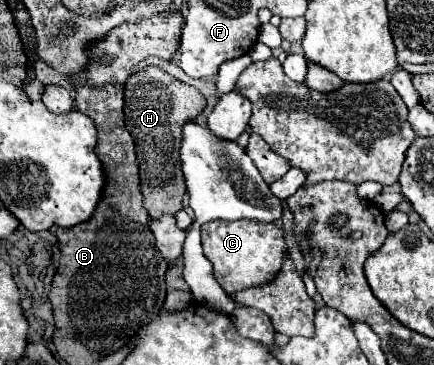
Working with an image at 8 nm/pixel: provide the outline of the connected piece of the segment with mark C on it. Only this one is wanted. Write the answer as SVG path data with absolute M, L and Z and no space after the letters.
M210 221L202 225L204 255L214 267L214 277L220 287L234 295L248 287L270 283L288 255L284 233L274 223L246 223L246 221Z

